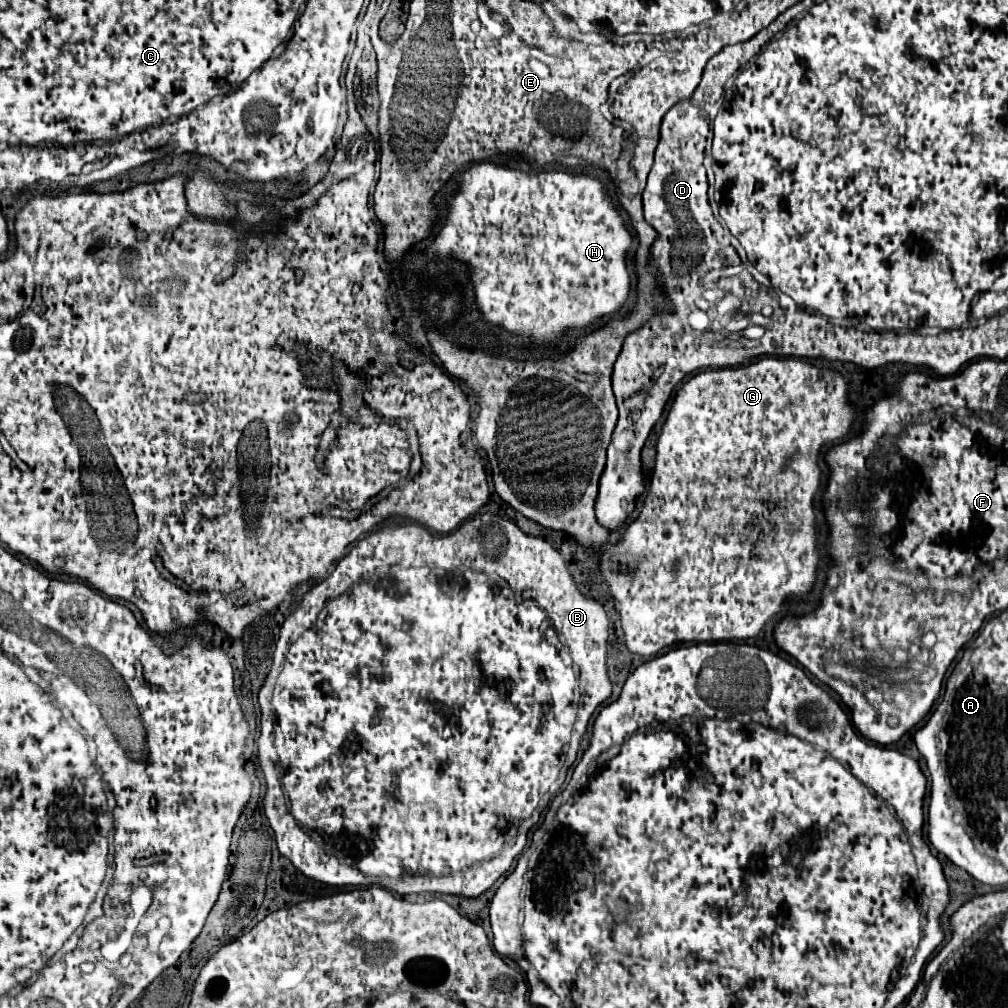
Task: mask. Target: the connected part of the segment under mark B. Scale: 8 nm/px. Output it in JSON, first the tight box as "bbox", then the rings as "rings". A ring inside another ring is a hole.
{"bbox":[257,513,611,897],"rings":[[[477,513],[447,535],[427,533],[427,529],[413,519],[407,519],[407,523],[387,519],[381,529],[355,543],[327,579],[315,583],[303,595],[281,627],[271,671],[259,689],[261,735],[257,739],[257,759],[267,783],[263,811],[275,831],[279,853],[309,879],[337,887],[379,885],[399,895],[441,893],[463,897],[479,897],[491,889],[511,867],[513,859],[523,853],[528,832],[539,822],[555,788],[560,790],[568,769],[576,760],[591,715],[611,697],[611,681],[605,665],[607,627],[609,621],[603,605],[579,591],[563,555],[543,537],[523,533],[507,517]],[[431,551],[451,551],[451,567],[443,567],[439,559],[431,559]]]}

